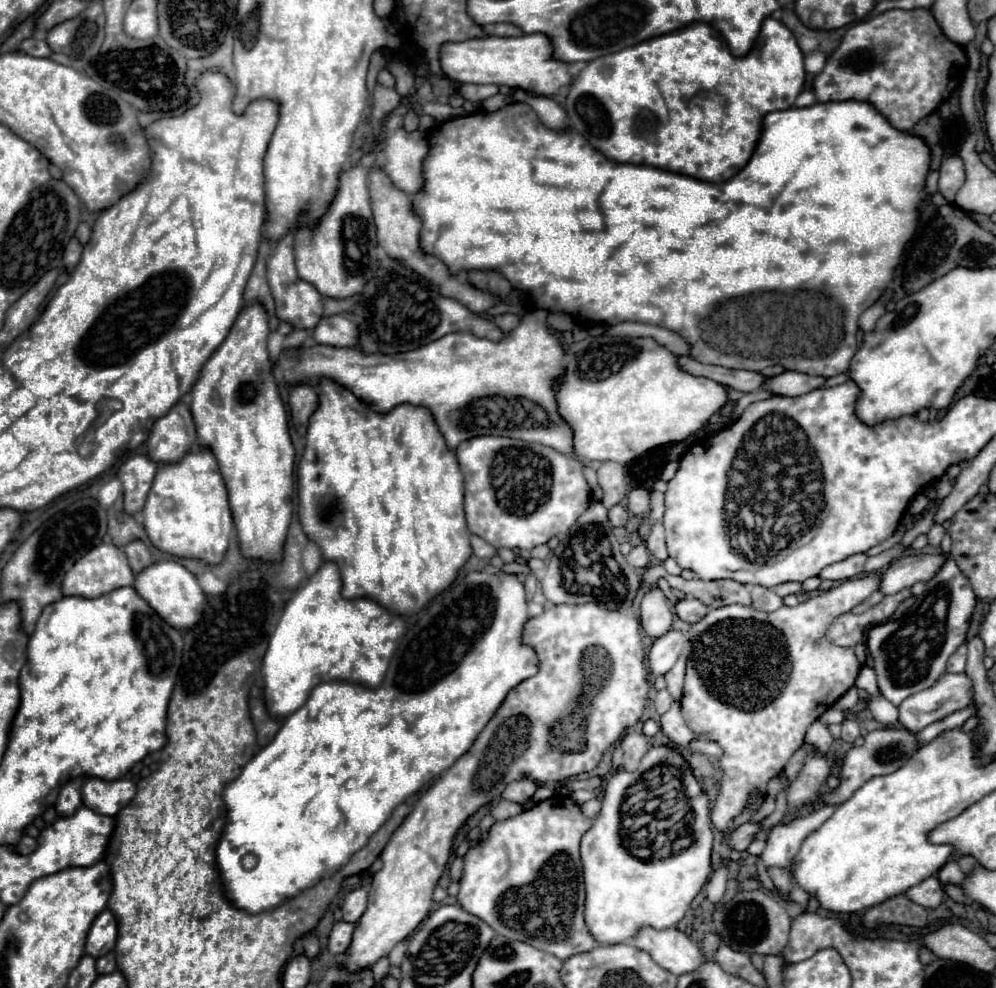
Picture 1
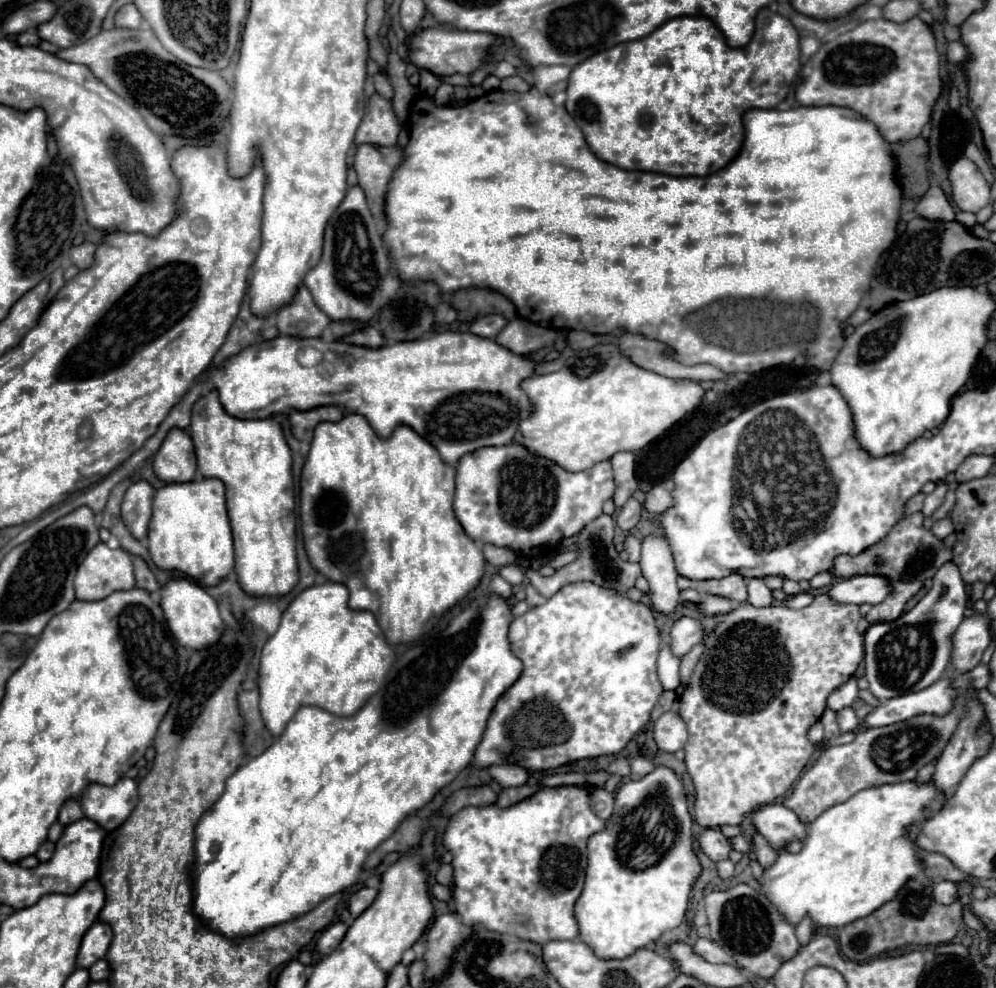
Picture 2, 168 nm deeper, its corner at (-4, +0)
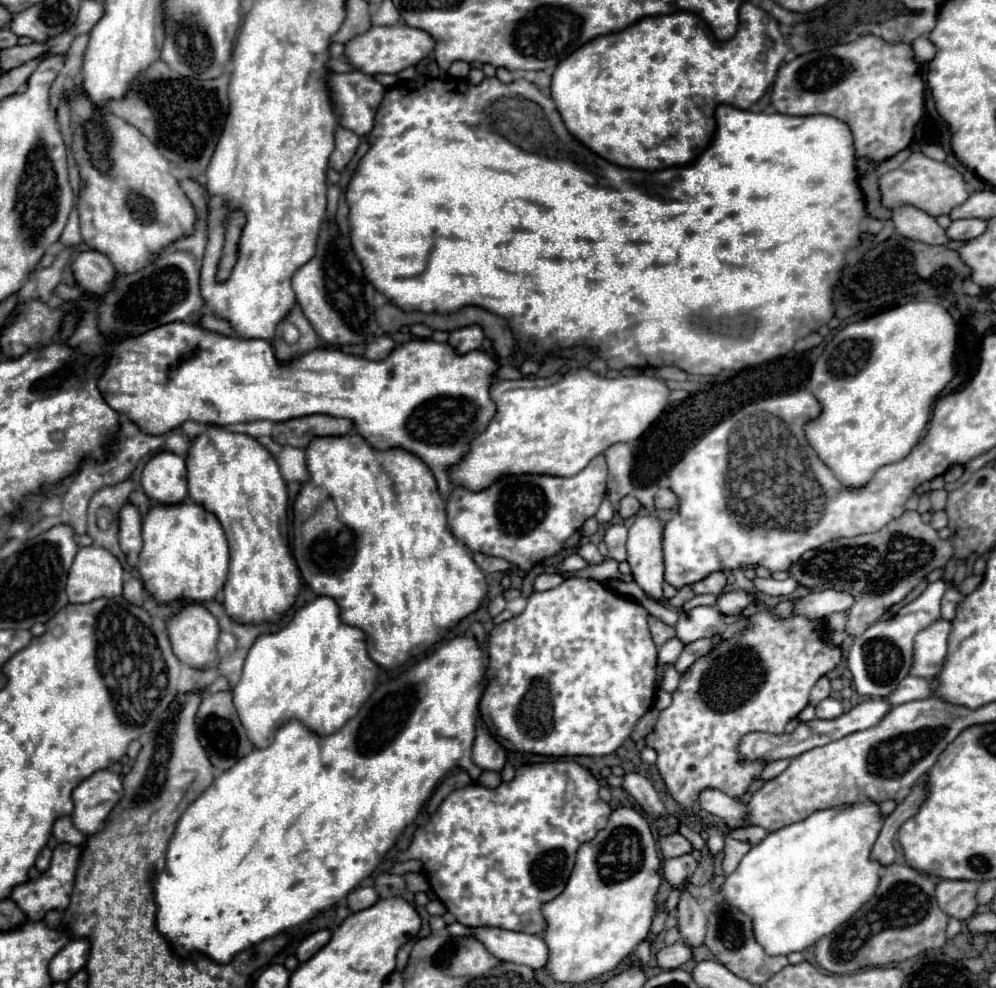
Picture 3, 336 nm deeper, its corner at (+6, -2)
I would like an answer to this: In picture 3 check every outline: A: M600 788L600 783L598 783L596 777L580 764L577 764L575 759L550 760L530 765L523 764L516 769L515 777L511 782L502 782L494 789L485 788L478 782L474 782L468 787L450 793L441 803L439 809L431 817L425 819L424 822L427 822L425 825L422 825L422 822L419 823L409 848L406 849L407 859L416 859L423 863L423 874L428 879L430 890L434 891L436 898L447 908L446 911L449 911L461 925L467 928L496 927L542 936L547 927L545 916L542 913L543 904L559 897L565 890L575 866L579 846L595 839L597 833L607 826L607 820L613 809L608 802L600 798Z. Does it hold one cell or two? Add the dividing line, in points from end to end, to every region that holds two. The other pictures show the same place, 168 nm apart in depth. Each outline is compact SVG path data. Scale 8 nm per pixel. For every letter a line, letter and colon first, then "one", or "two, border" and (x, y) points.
A: one

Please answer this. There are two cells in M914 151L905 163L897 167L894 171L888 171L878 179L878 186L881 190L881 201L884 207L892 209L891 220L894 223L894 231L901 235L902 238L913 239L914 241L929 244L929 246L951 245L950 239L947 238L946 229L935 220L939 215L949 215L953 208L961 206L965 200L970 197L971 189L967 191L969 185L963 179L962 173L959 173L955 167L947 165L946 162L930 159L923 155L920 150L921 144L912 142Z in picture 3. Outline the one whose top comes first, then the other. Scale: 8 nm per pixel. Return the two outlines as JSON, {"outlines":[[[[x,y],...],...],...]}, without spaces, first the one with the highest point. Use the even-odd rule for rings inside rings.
{"outlines":[[[[914,141],[912,146],[914,151],[911,152],[911,156],[905,163],[894,171],[888,171],[878,179],[883,206],[893,210],[900,205],[913,205],[933,217],[949,215],[953,208],[961,206],[970,197],[971,189],[967,191],[970,184],[963,179],[964,176],[955,167],[923,155],[920,143]]],[[[900,205],[893,208],[890,219],[895,225],[895,233],[902,238],[913,239],[929,246],[951,245],[946,229],[940,227],[935,218],[913,205]]]]}

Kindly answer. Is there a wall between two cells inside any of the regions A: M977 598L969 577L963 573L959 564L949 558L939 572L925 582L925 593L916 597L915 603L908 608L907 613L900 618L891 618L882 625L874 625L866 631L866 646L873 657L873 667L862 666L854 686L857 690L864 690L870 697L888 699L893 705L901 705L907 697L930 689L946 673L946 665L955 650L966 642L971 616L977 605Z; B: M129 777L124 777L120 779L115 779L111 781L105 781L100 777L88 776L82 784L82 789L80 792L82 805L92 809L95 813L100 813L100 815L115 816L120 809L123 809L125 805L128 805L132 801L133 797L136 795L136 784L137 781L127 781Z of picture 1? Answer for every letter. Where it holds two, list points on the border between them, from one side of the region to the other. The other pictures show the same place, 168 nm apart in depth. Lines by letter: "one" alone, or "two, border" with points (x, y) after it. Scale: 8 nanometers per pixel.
A: two, border (872, 667), (876, 673), (876, 681), (882, 697)
B: one

